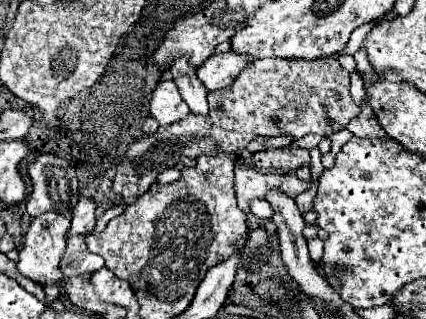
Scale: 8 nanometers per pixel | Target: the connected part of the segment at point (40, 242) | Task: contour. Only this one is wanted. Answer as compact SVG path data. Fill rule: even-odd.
M41 214L41 218L35 218L23 238L23 250L19 252L19 262L17 262L17 268L19 272L33 280L35 284L41 284L41 286L55 286L55 284L61 284L63 280L63 274L61 274L61 258L65 254L65 242L67 242L67 230L71 226L71 220L63 214Z

